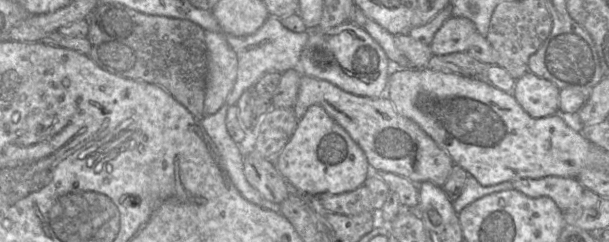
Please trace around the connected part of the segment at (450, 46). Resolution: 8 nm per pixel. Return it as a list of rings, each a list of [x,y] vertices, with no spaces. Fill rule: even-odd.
[[[451,17],[437,31],[429,45],[436,56],[466,52],[478,35],[482,36],[470,19]]]

